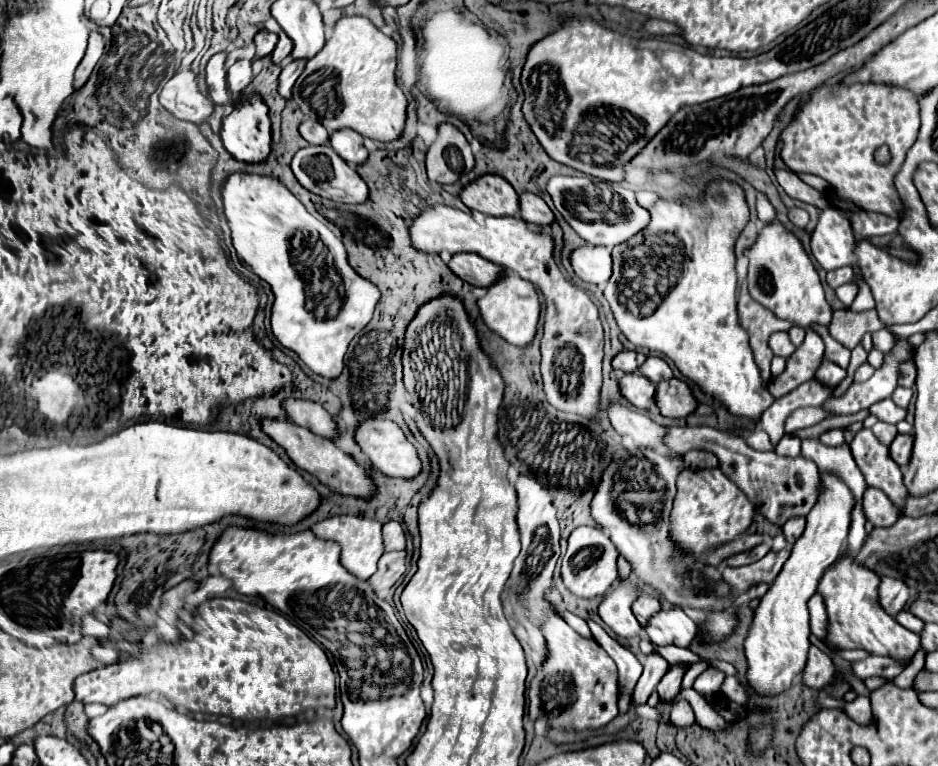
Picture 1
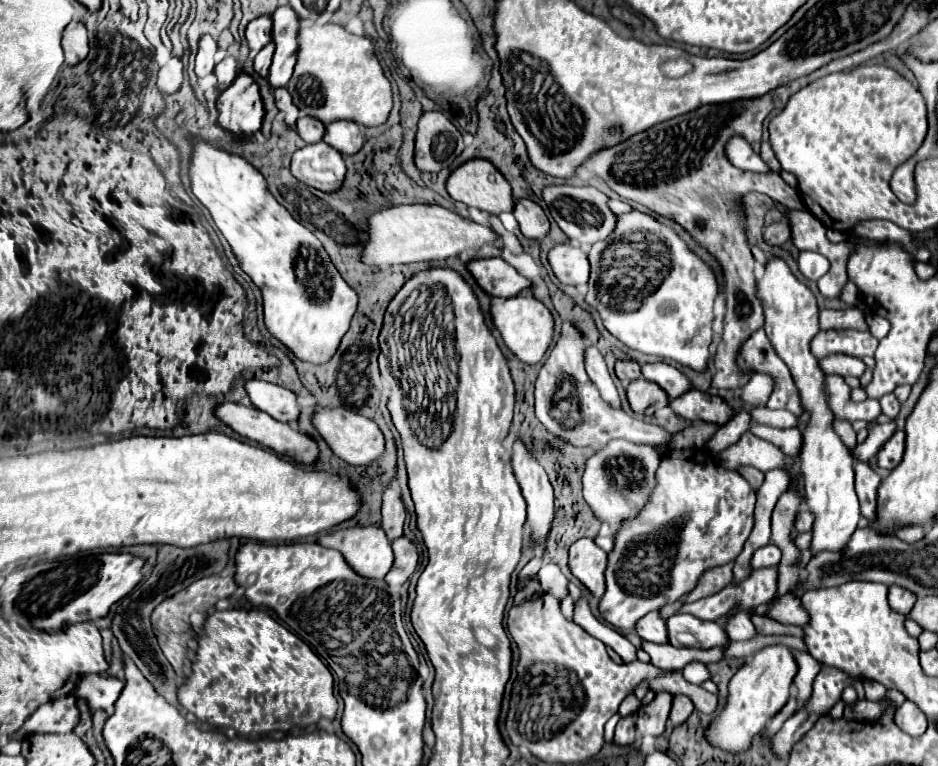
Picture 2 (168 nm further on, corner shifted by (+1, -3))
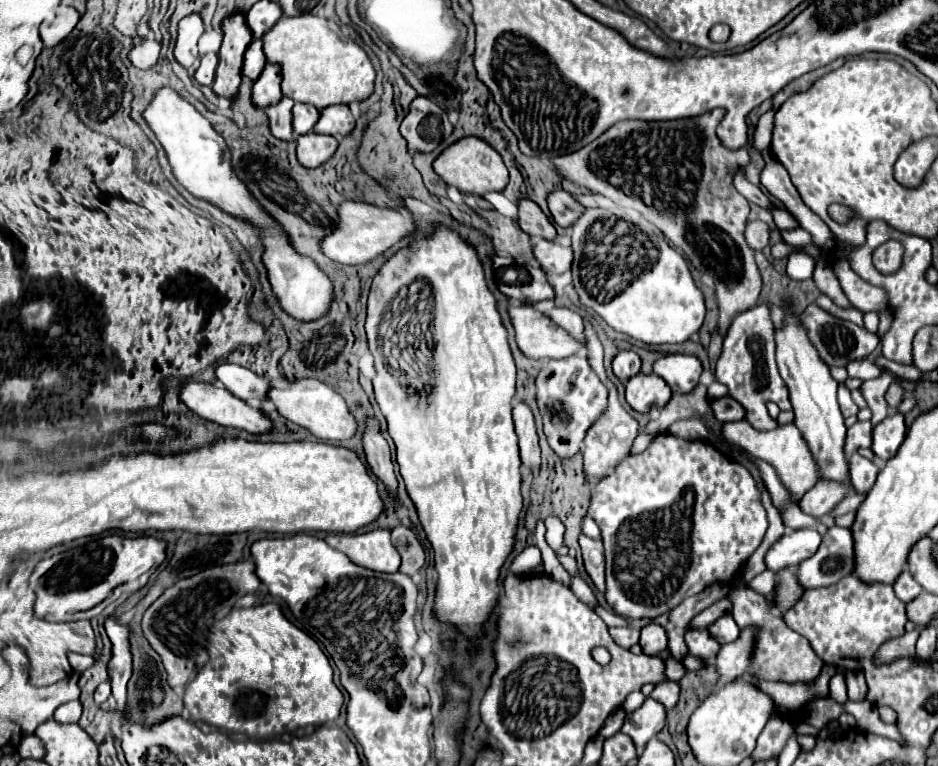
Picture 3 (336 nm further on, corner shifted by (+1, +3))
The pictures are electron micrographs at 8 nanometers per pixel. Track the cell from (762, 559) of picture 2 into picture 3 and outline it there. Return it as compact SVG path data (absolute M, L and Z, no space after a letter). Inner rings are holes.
M796 529L790 533L784 533L766 553L764 561L766 567L774 573L790 567L796 569L800 561L812 557L820 545L818 531L812 529Z

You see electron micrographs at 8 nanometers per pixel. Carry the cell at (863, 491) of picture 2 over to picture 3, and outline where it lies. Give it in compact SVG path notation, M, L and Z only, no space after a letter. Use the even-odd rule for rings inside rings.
M854 453L850 457L850 481L858 495L866 495L872 489L876 477L878 477L878 471L880 469L874 461L868 461L868 459L860 457L858 453Z

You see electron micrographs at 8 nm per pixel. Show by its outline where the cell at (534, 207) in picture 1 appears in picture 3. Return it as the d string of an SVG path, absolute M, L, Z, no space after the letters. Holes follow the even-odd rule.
M530 199L518 201L518 213L520 213L520 229L532 237L544 237L544 239L556 239L556 229L550 223L550 219L544 215L544 211Z

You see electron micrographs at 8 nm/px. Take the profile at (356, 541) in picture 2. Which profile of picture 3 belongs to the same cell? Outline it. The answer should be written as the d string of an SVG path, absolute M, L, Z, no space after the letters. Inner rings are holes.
M372 529L368 533L328 533L326 543L350 557L352 563L372 571L396 573L400 555L390 543L390 529Z

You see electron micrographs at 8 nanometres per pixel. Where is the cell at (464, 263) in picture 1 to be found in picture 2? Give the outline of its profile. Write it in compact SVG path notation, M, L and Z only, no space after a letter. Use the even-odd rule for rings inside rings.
M500 257L470 261L468 271L474 275L478 285L492 297L516 297L532 287L526 277L522 277L510 263Z

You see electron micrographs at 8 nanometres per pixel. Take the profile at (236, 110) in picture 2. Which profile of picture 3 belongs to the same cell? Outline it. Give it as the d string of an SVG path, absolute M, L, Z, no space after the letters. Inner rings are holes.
M234 13L224 19L224 41L218 51L220 63L216 69L216 81L212 85L214 93L226 99L236 99L242 83L242 61L244 51L252 43L252 31L246 25L246 17Z

